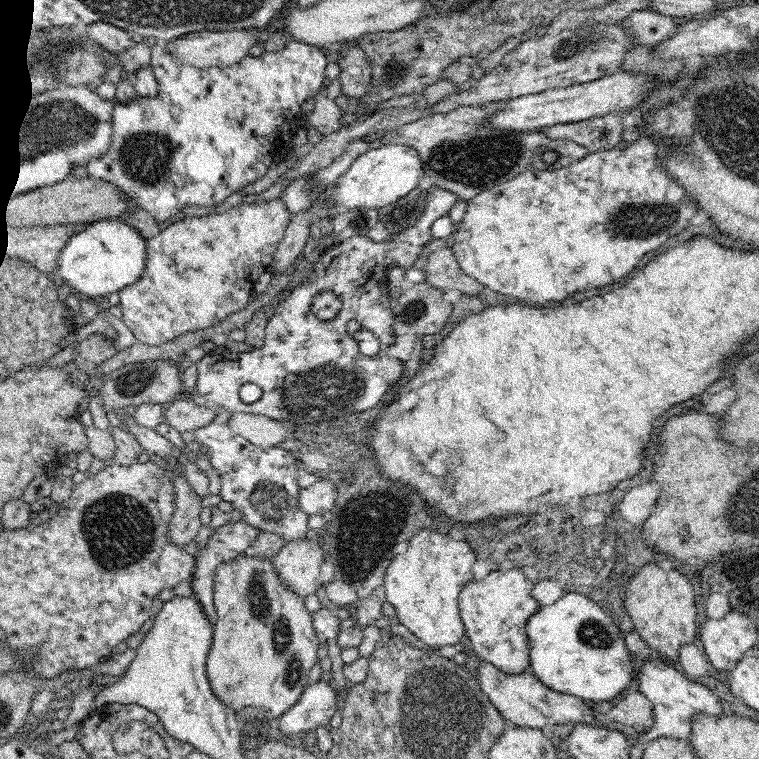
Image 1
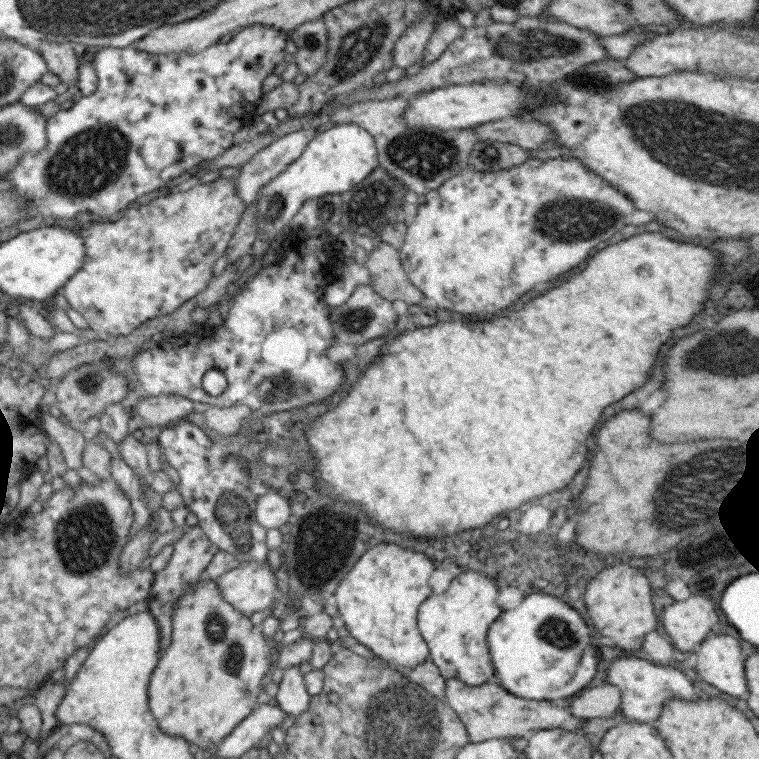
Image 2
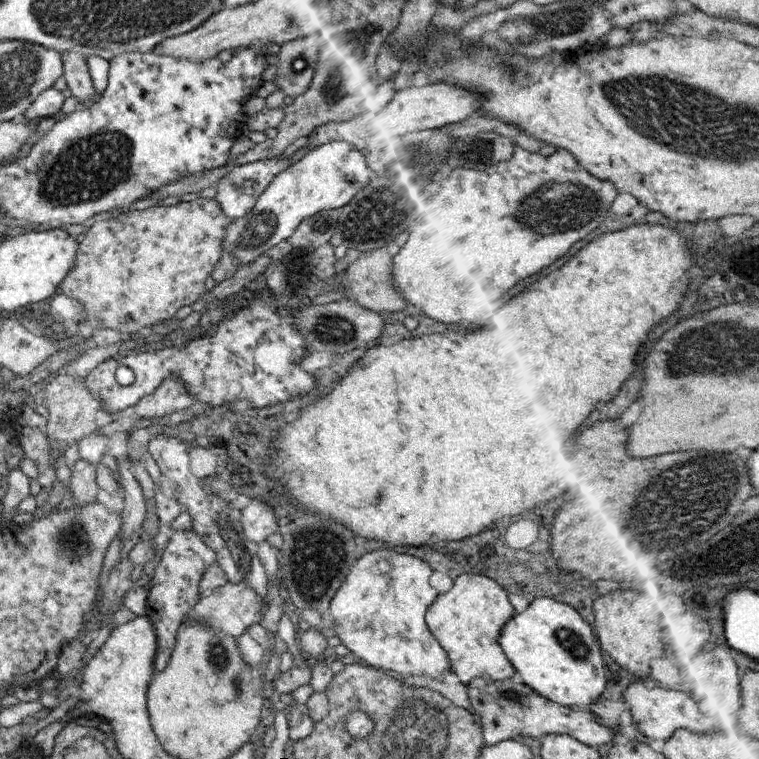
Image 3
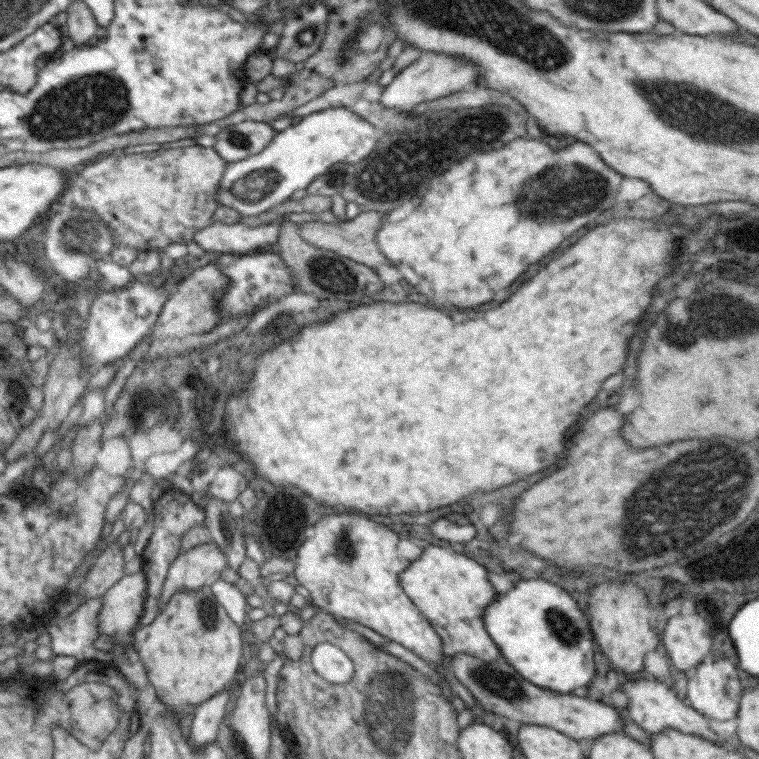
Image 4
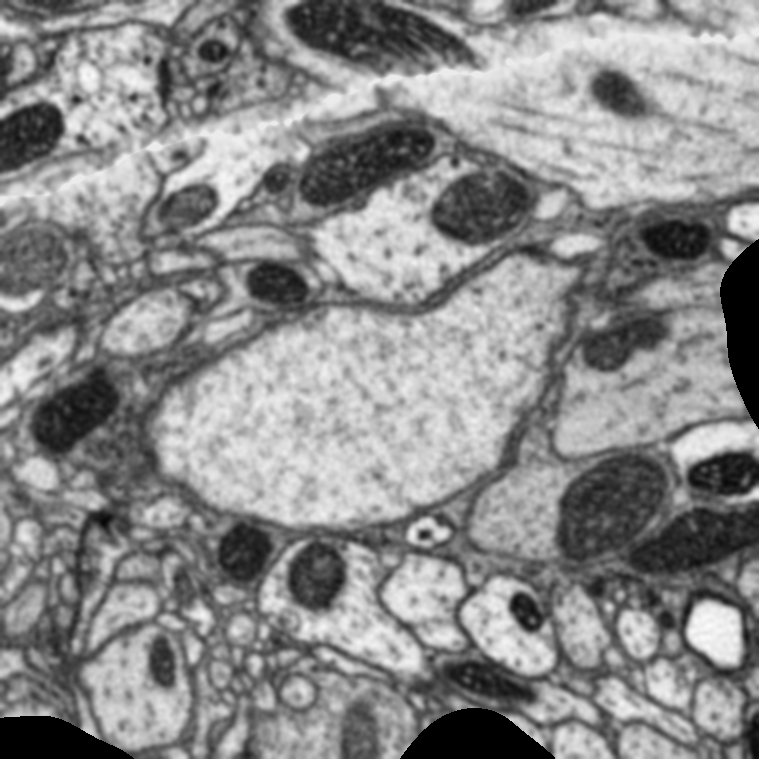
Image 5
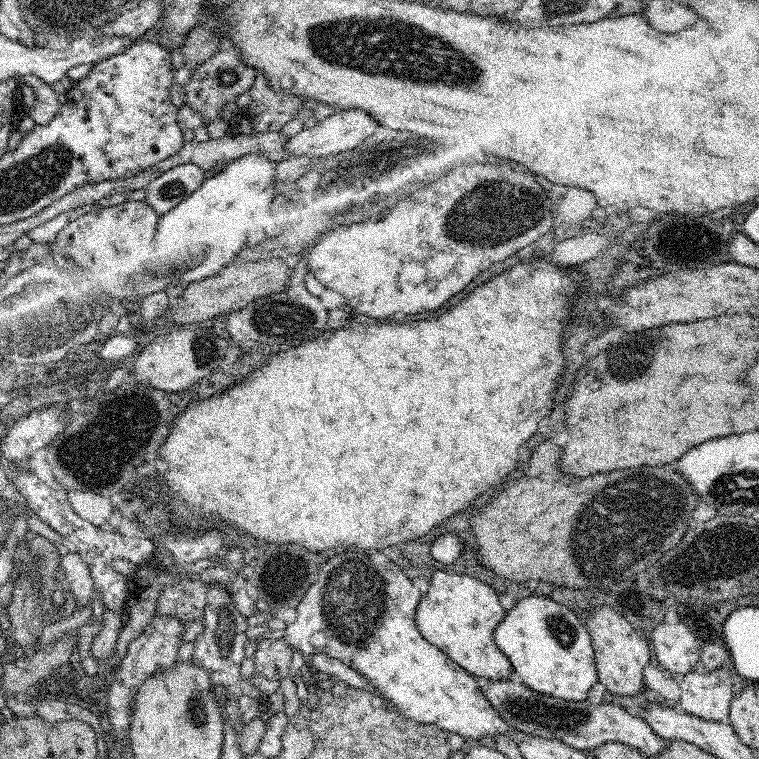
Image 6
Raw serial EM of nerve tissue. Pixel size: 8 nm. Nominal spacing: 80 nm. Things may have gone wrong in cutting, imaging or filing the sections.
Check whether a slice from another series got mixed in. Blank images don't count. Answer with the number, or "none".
none

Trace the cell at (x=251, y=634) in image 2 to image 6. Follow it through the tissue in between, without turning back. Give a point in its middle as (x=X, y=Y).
(x=177, y=736)

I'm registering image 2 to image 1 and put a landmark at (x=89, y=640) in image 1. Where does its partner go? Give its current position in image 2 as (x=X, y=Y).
(x=39, y=659)

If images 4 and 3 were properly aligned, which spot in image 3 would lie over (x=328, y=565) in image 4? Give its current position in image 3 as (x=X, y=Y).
(x=358, y=616)

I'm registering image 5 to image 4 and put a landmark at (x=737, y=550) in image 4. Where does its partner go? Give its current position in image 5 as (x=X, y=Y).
(x=670, y=539)

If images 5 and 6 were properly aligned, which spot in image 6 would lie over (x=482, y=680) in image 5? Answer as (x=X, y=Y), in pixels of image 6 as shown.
(x=516, y=702)

